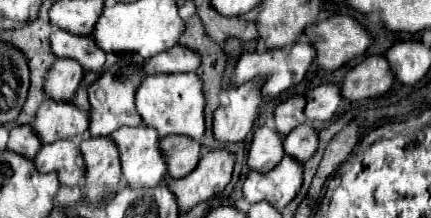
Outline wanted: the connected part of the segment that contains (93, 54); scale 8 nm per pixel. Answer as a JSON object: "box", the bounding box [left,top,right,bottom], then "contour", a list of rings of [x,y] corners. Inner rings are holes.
{"box":[50,32,106,72],"contour":[[[54,32],[50,36],[50,46],[56,56],[74,58],[82,64],[86,72],[98,72],[104,68],[106,52],[94,48],[90,36],[70,36],[70,32]]]}

